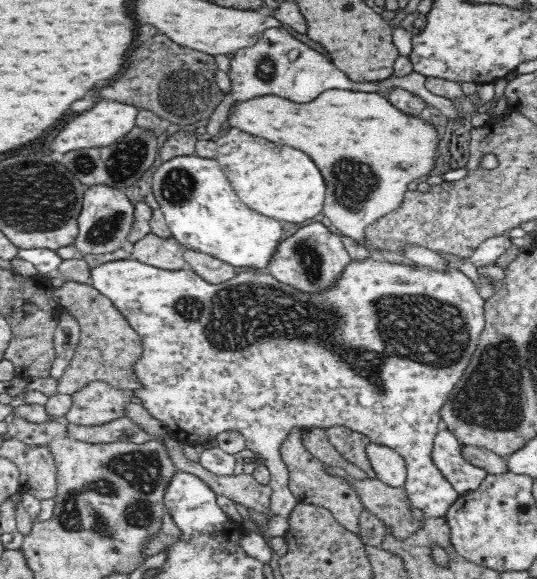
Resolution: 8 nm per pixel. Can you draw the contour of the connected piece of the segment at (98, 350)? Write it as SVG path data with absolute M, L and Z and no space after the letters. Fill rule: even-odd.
M66 281L53 290L53 298L59 309L76 319L80 327L80 340L75 354L63 376L58 380L60 394L74 395L93 382L106 382L116 390L132 390L138 388L138 382L132 377L132 366L139 360L142 352L141 338L128 324L122 314L116 310L112 301L105 297L92 285Z

